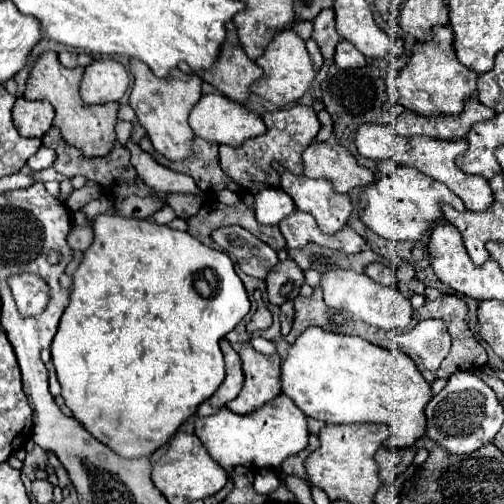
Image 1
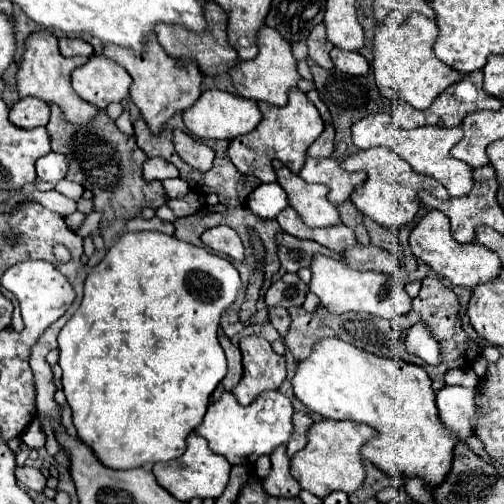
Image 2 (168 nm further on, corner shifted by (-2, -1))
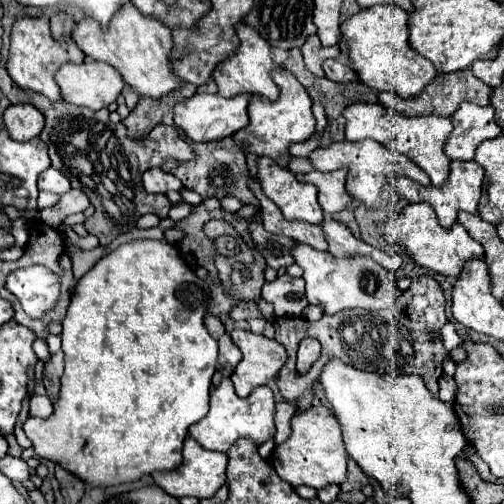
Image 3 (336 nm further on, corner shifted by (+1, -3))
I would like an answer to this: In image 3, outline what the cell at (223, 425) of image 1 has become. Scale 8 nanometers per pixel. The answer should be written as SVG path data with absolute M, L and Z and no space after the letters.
M225 377L211 391L211 409L209 409L209 413L201 421L197 421L197 423L193 423L189 427L189 435L193 439L197 439L205 449L227 453L229 447L239 437L249 437L255 443L265 443L271 437L271 433L275 431L273 415L275 415L275 397L273 397L273 393L271 393L269 387L261 385L261 387L253 389L253 393L249 397L241 399L235 393L235 389L233 389L231 379Z

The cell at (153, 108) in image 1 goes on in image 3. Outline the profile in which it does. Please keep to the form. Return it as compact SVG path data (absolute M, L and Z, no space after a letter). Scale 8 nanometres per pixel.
M133 3L123 5L105 31L91 17L83 17L79 23L75 23L71 37L81 47L81 51L85 51L85 55L113 65L125 83L129 83L139 95L159 99L161 95L167 95L169 91L183 85L183 81L175 77L169 67L169 51L173 47L171 31L165 29L161 21L153 21L153 17L141 17Z

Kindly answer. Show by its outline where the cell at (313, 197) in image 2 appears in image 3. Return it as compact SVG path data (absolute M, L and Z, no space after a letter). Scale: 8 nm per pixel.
M259 157L257 177L261 191L281 209L285 219L307 223L319 223L323 219L323 211L317 203L317 189L313 185L299 183L289 169L279 167L269 157Z

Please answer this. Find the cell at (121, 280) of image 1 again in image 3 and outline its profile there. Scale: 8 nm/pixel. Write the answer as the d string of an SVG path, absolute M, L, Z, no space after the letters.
M131 241L125 245L119 245L115 251L105 255L95 263L95 267L85 273L79 283L73 289L71 305L67 309L67 315L63 319L63 353L65 353L65 373L61 375L61 389L59 399L53 401L53 413L45 419L29 417L23 425L27 437L33 441L33 449L41 459L53 461L61 465L65 471L73 473L81 481L93 485L93 487L113 487L121 483L131 483L141 479L143 475L151 475L151 471L173 471L183 463L183 441L187 437L187 429L203 419L209 411L209 393L211 393L211 377L217 367L217 341L207 333L203 325L203 317L209 307L209 285L199 279L187 263L181 259L175 247L171 247L167 241Z

